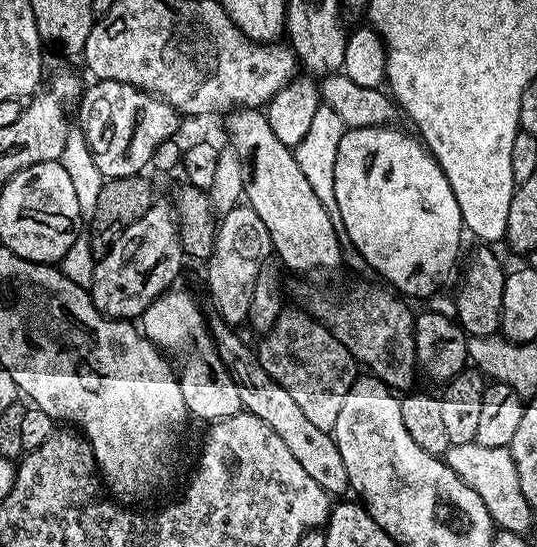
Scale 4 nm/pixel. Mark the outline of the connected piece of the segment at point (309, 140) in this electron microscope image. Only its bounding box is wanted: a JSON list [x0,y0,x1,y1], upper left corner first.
[292,106,365,271]

